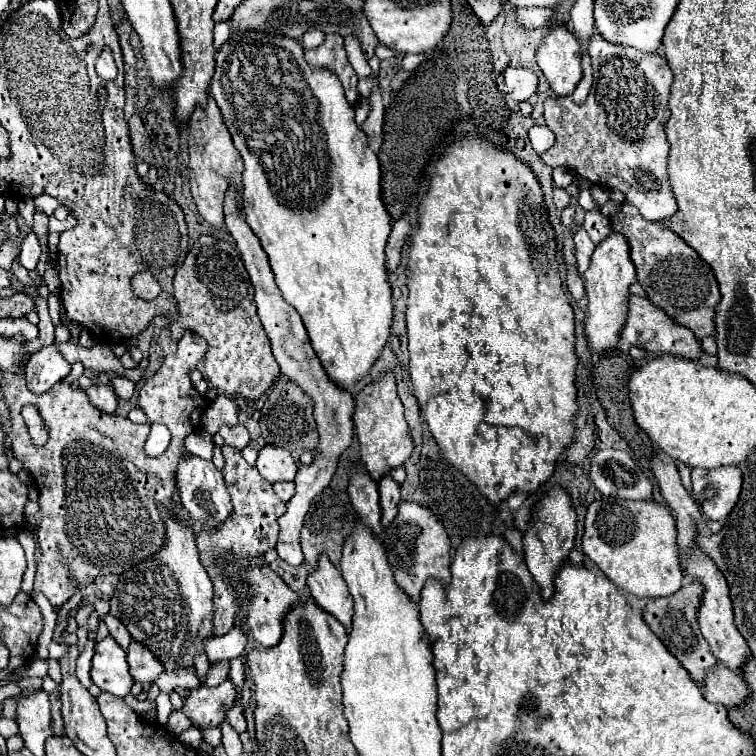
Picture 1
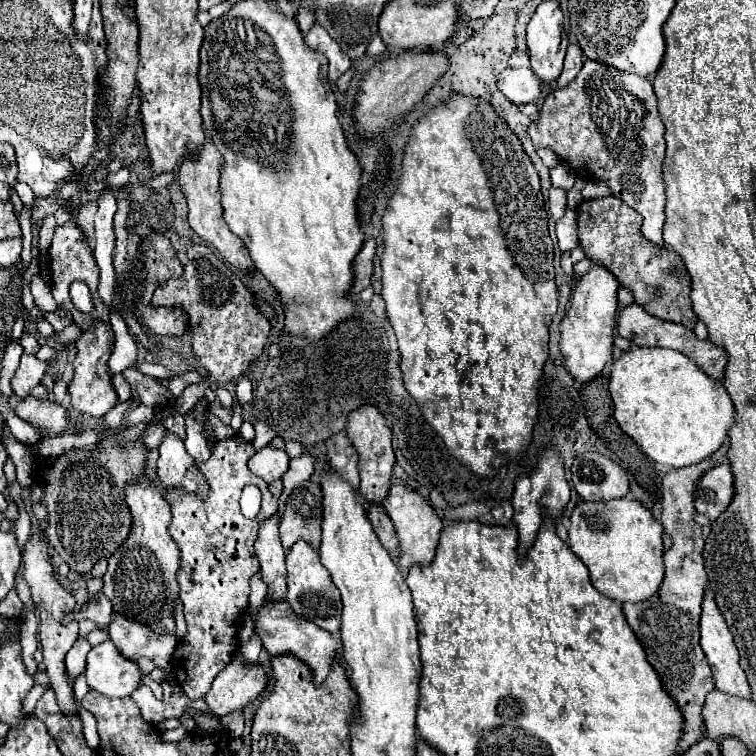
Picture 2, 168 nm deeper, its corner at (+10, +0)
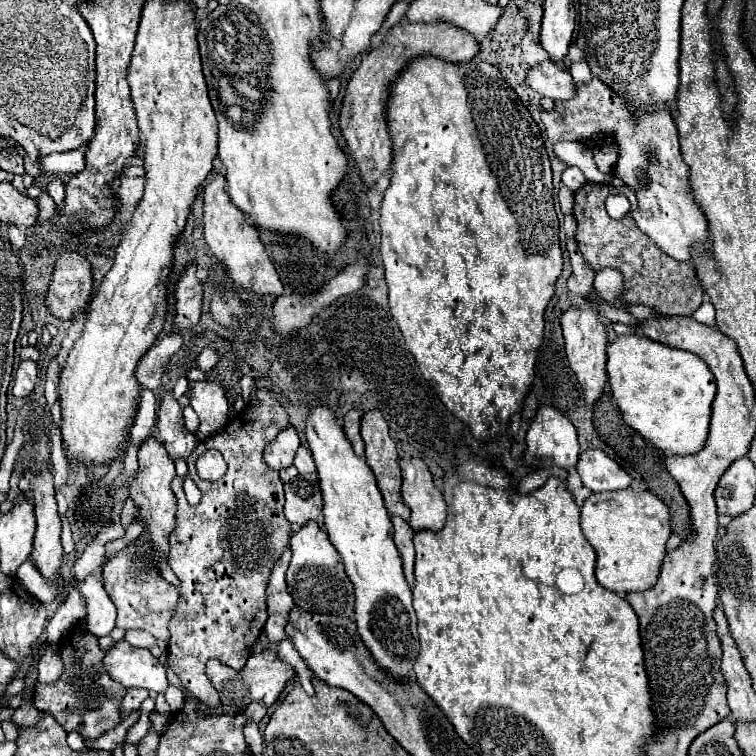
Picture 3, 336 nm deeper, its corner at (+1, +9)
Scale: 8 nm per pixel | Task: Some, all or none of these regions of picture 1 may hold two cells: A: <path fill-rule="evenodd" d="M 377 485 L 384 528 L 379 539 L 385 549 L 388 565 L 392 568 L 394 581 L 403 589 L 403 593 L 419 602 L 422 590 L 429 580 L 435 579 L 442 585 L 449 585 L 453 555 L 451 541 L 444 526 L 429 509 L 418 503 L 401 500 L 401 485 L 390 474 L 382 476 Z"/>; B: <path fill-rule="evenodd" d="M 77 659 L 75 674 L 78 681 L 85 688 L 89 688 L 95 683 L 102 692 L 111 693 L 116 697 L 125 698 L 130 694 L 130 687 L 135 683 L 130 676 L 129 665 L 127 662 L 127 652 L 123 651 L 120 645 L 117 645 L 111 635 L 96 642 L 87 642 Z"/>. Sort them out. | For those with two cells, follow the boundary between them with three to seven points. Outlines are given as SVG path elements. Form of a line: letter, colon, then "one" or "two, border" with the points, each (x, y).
A: two, border (401, 500), (397, 504), (398, 510), (395, 517), (384, 529)
B: two, border (95, 642), (89, 670), (90, 678), (93, 682)

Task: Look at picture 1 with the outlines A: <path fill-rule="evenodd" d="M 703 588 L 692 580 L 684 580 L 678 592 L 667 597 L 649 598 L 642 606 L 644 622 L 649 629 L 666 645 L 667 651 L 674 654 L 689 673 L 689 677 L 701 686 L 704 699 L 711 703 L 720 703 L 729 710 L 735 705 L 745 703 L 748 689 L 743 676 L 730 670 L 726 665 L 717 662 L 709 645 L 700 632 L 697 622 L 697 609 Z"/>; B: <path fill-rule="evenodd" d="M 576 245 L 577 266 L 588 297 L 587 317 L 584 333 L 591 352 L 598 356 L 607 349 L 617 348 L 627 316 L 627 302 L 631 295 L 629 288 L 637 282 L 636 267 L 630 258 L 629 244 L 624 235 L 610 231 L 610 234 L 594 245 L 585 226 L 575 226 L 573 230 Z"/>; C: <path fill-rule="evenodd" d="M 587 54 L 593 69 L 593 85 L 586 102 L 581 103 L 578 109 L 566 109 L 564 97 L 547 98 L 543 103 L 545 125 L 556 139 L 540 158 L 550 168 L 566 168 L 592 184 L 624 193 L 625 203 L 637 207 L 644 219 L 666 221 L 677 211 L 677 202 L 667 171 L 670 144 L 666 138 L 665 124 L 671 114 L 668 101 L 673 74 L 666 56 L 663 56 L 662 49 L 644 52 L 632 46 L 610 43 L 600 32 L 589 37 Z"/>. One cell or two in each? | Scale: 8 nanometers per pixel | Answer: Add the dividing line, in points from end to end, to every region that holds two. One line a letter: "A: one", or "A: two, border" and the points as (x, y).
A: two, border (716, 661), (705, 670), (701, 686)
B: two, border (595, 245), (591, 252), (589, 263), (582, 273), (583, 275)
C: one

